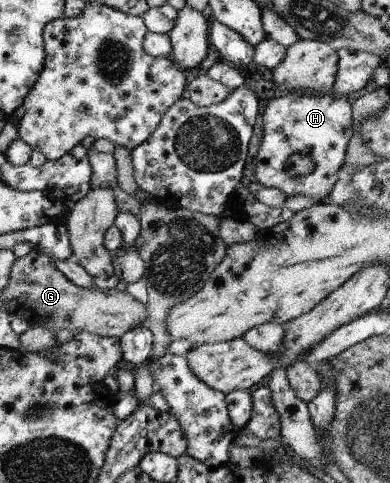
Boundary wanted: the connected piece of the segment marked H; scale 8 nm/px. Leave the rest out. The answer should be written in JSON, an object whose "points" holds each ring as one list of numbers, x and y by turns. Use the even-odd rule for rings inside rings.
{"points":[[287,91,278,92,271,98,265,107,263,114,263,140,257,154,257,166,255,175,257,182,268,188,279,188,287,197,295,195,313,196,318,202,328,201,333,186,339,181,337,172,343,166,346,149,353,136,353,110,346,96,322,93],[291,154,307,154,315,162,315,170,305,176,291,176,285,170,285,162]]}

